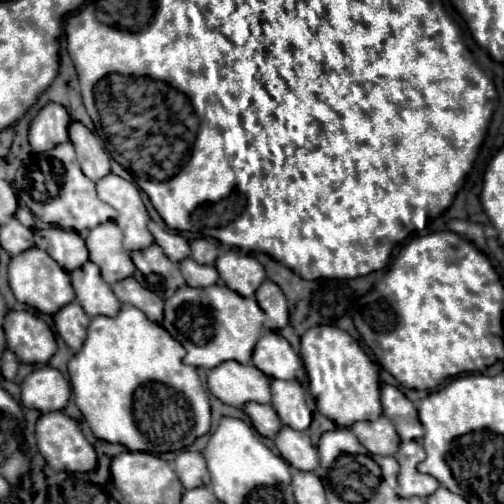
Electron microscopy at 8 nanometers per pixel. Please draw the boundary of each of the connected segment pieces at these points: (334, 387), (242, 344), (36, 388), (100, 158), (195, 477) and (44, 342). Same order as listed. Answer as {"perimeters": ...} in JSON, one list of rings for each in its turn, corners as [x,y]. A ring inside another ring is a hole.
{"perimeters":[[[[315,326],[301,336],[301,358],[309,376],[309,392],[315,398],[317,410],[331,418],[337,426],[351,426],[359,420],[377,420],[381,416],[379,400],[379,366],[375,366],[363,352],[359,342],[337,326]]],[[[225,284],[209,288],[181,286],[165,300],[163,328],[187,350],[185,364],[195,368],[215,368],[225,360],[247,364],[263,330],[263,312],[253,298],[237,296],[237,292],[229,290]]],[[[51,366],[33,370],[21,384],[21,402],[25,408],[39,412],[63,410],[69,402],[71,388],[63,374]]],[[[71,122],[69,138],[75,146],[81,170],[89,180],[97,182],[99,178],[110,173],[111,157],[96,133],[87,130],[81,122]]],[[[181,452],[175,458],[175,472],[185,490],[209,484],[209,472],[201,452]]],[[[27,310],[9,312],[3,328],[7,334],[7,346],[25,364],[47,364],[57,352],[57,342],[51,328]]]]}

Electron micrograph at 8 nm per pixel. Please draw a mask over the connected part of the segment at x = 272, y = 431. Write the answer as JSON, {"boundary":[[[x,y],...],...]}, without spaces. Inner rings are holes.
{"boundary":[[[247,402],[243,410],[245,410],[245,414],[251,418],[253,428],[255,428],[261,436],[265,436],[265,438],[269,438],[269,440],[275,438],[275,434],[277,434],[279,428],[281,428],[281,420],[279,420],[279,416],[277,416],[277,412],[273,410],[271,404]]]}

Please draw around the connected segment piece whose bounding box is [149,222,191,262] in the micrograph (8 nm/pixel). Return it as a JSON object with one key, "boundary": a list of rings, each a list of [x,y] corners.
{"boundary":[[[149,222],[149,232],[153,234],[155,242],[163,248],[165,256],[169,256],[169,260],[173,262],[181,262],[185,258],[189,258],[191,250],[189,250],[189,244],[183,236],[179,236],[177,232],[169,232],[161,226],[157,226],[155,222]]]}

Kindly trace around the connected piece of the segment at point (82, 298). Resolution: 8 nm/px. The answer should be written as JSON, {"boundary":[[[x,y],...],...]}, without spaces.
{"boundary":[[[93,262],[83,264],[81,268],[73,270],[71,284],[75,288],[77,302],[83,306],[83,310],[93,316],[117,316],[121,302],[113,294],[111,286],[103,282],[99,268]]]}

